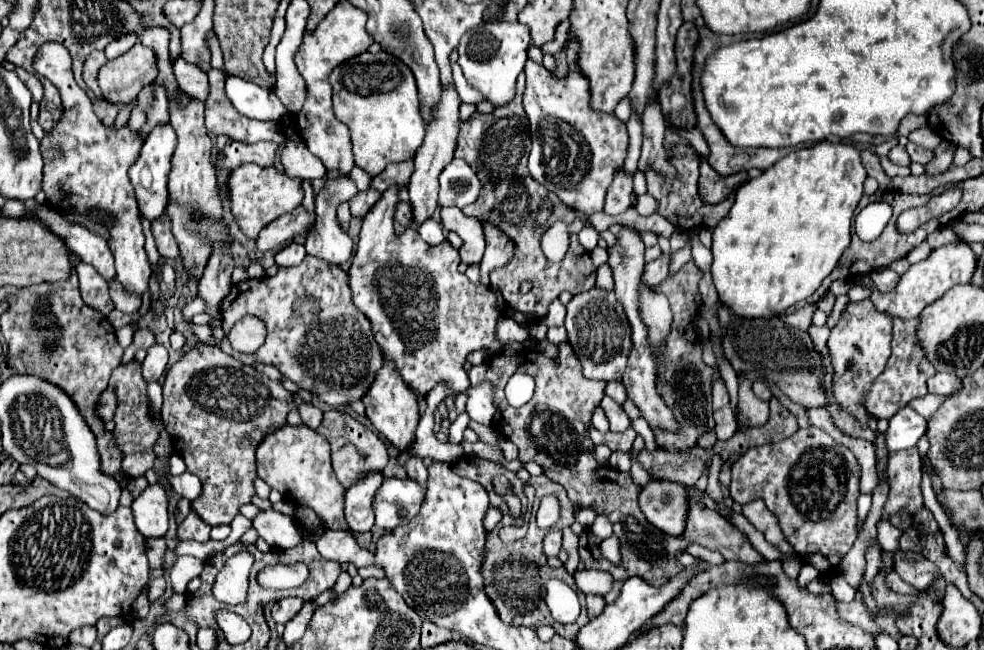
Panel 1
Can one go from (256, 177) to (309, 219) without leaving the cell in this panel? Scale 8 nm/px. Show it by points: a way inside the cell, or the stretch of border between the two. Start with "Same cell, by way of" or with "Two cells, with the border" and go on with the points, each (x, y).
Two cells, with the border (252, 241), (257, 239), (259, 232), (262, 232), (267, 224), (280, 218), (283, 214), (293, 212), (295, 208), (301, 205)

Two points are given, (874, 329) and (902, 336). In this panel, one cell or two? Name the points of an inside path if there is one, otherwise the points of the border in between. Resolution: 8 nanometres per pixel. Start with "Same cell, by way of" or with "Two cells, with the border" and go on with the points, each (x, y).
Two cells, with the border (868, 410), (866, 408), (866, 396), (870, 392), (873, 382), (886, 370), (887, 362), (889, 361), (889, 358), (892, 354), (893, 320)

